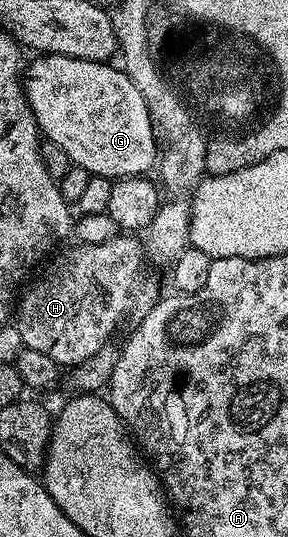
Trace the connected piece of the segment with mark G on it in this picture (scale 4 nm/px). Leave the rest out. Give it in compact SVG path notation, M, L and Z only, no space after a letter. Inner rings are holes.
M45 54L39 55L38 60L29 61L28 67L24 72L24 87L26 89L26 100L30 104L32 114L38 123L39 133L49 143L60 146L60 150L64 150L64 154L68 154L71 165L88 170L91 176L106 176L109 178L121 178L123 176L141 176L149 173L155 167L156 161L159 159L159 141L156 139L155 124L150 118L148 106L145 104L144 98L140 91L136 90L136 86L126 76L121 67L115 66L113 63L107 62L88 62L80 58L68 58L67 56L48 56Z

